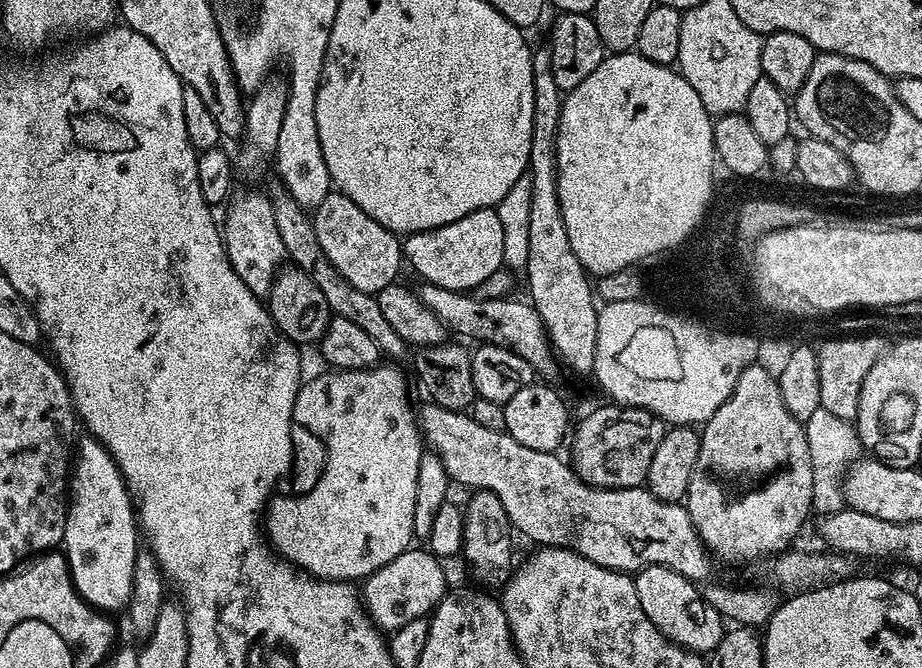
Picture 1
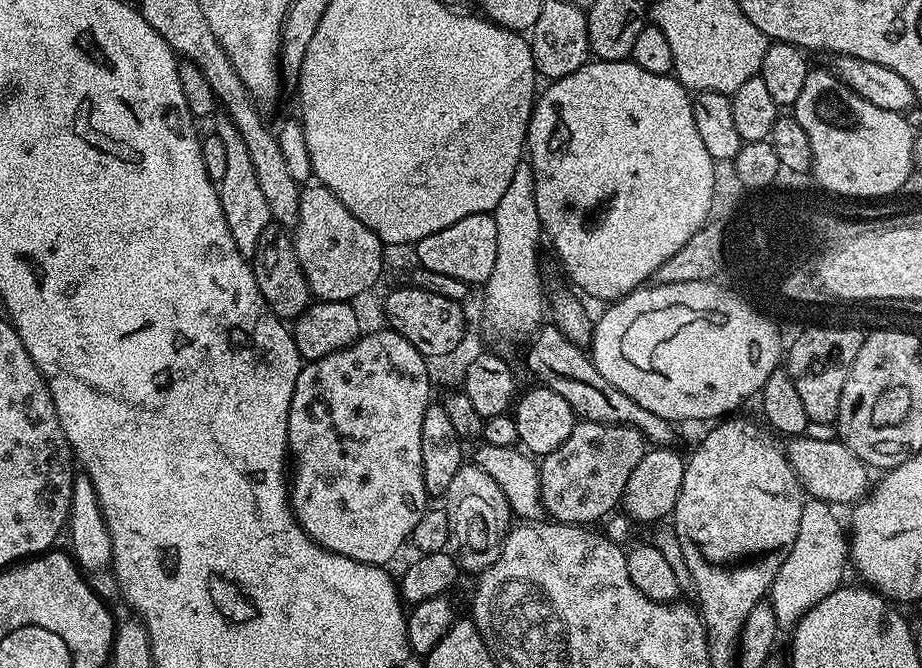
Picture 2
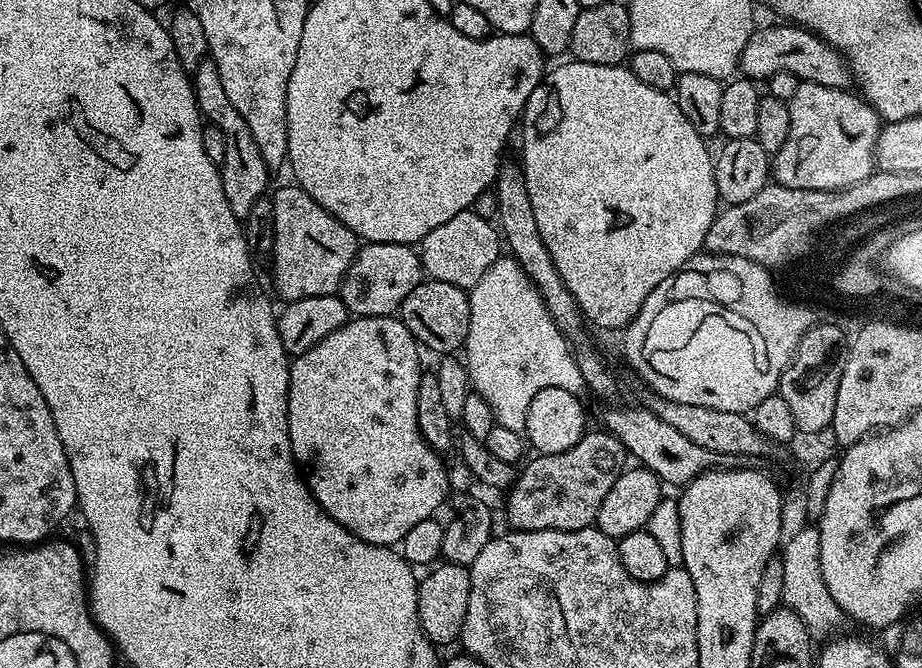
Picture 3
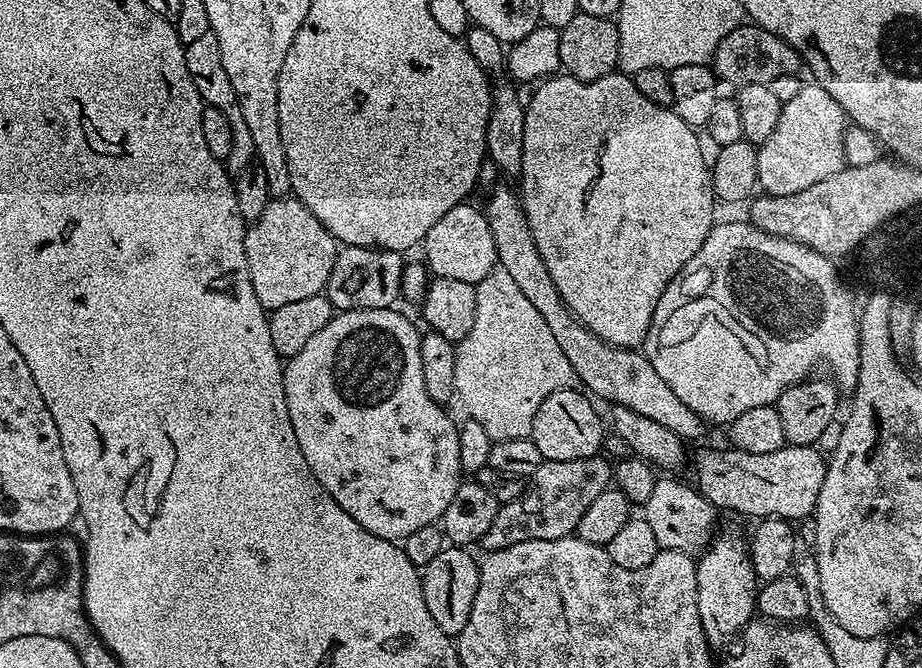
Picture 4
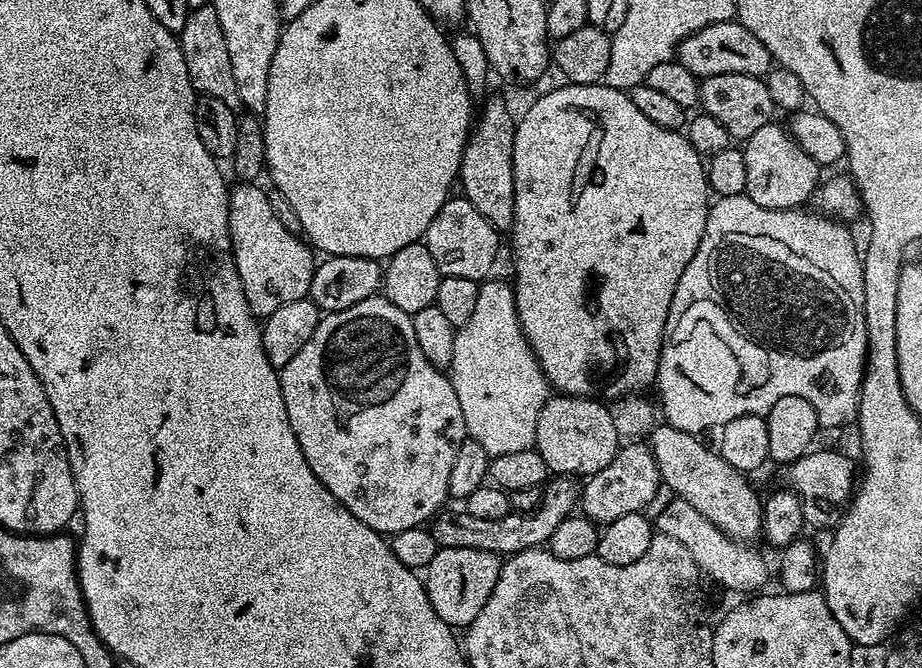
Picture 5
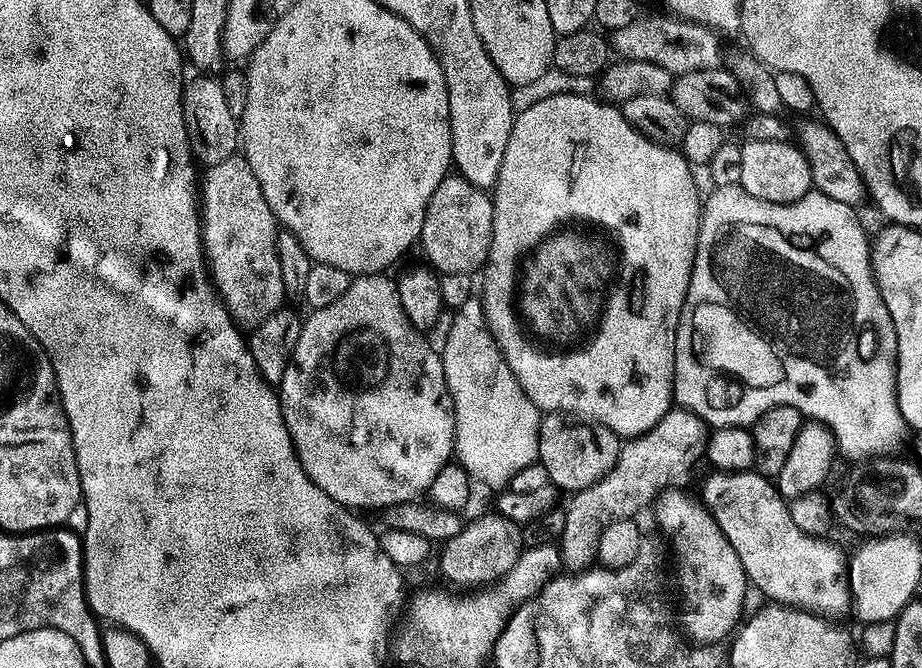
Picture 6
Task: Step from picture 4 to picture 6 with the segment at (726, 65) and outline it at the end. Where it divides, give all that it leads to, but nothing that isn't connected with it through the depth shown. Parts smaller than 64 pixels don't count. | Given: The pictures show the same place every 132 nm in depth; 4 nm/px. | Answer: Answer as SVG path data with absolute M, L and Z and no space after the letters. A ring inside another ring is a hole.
M671 14L652 16L649 20L638 18L630 26L611 33L610 48L624 60L654 62L662 70L671 72L673 77L690 74L694 70L710 70L721 67L724 52L720 49L721 37L713 29L691 20L682 20Z

